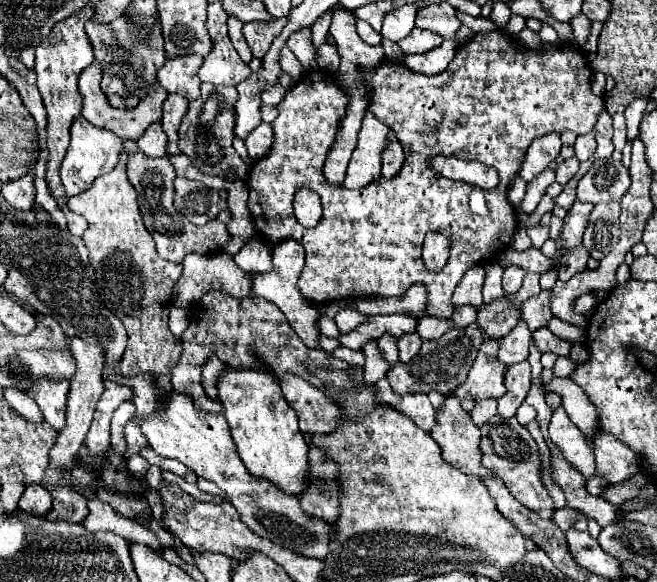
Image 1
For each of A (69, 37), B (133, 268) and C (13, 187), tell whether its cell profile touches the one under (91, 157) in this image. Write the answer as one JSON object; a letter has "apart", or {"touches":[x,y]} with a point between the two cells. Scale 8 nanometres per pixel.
{"A":{"touches":[64,156]},"B":{"touches":[101,175]},"C":"apart"}

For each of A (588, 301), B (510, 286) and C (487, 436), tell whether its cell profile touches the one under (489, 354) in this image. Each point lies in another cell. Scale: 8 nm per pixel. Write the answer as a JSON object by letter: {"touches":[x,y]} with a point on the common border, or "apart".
{"A":"apart","B":"apart","C":"apart"}

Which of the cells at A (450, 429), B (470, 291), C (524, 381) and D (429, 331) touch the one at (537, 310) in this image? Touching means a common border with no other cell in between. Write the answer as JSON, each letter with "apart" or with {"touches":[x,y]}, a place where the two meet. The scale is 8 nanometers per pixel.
{"A":"apart","B":"apart","C":"apart","D":"apart"}

